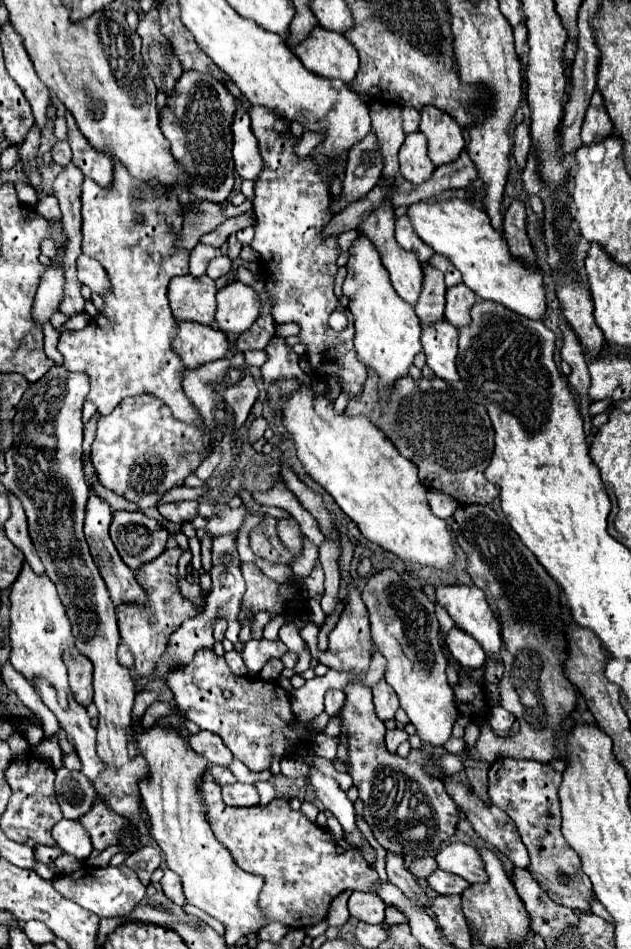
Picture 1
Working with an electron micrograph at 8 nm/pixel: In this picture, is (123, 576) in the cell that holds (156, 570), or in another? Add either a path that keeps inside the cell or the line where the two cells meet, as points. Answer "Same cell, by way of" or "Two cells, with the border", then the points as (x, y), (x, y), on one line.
Two cells, with the border (117, 607), (120, 607), (124, 604), (137, 604), (143, 607), (149, 607), (148, 593), (145, 591), (145, 588), (138, 582), (135, 573)

